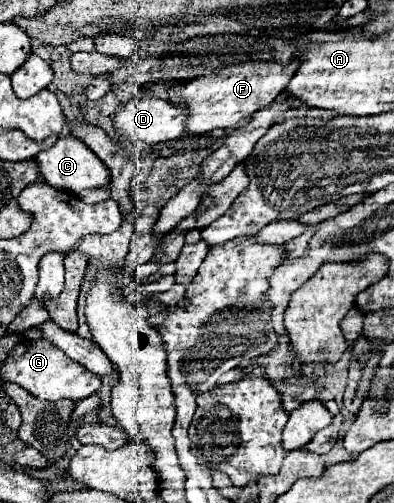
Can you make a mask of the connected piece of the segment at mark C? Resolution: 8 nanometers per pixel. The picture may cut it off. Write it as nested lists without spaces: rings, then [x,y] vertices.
[[[62,134],[54,146],[42,150],[36,158],[38,164],[38,172],[44,178],[46,184],[58,188],[58,190],[70,190],[74,194],[86,190],[86,188],[104,188],[110,182],[110,174],[108,168],[102,166],[102,162],[92,154],[92,150],[78,138],[74,138],[74,134]]]

